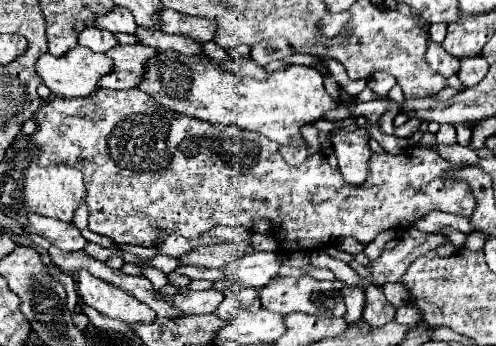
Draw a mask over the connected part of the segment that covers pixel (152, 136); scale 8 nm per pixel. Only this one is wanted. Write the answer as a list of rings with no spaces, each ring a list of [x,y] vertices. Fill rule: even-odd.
[[[138,87],[122,91],[96,89],[92,95],[78,99],[54,97],[34,115],[34,121],[38,129],[32,135],[32,143],[42,151],[38,163],[68,165],[82,171],[90,211],[88,229],[110,237],[114,243],[150,247],[154,245],[156,229],[168,229],[186,239],[200,239],[200,235],[218,225],[252,229],[256,219],[266,219],[272,231],[278,233],[282,249],[310,251],[344,237],[354,237],[366,245],[380,231],[396,227],[406,229],[432,209],[464,217],[474,209],[468,183],[440,179],[440,171],[448,171],[448,167],[460,169],[462,165],[450,165],[436,149],[422,151],[414,147],[400,155],[374,153],[368,163],[366,183],[354,187],[346,183],[340,169],[330,167],[320,153],[308,155],[298,167],[290,167],[282,159],[276,141],[238,127],[212,125],[168,111]]]

